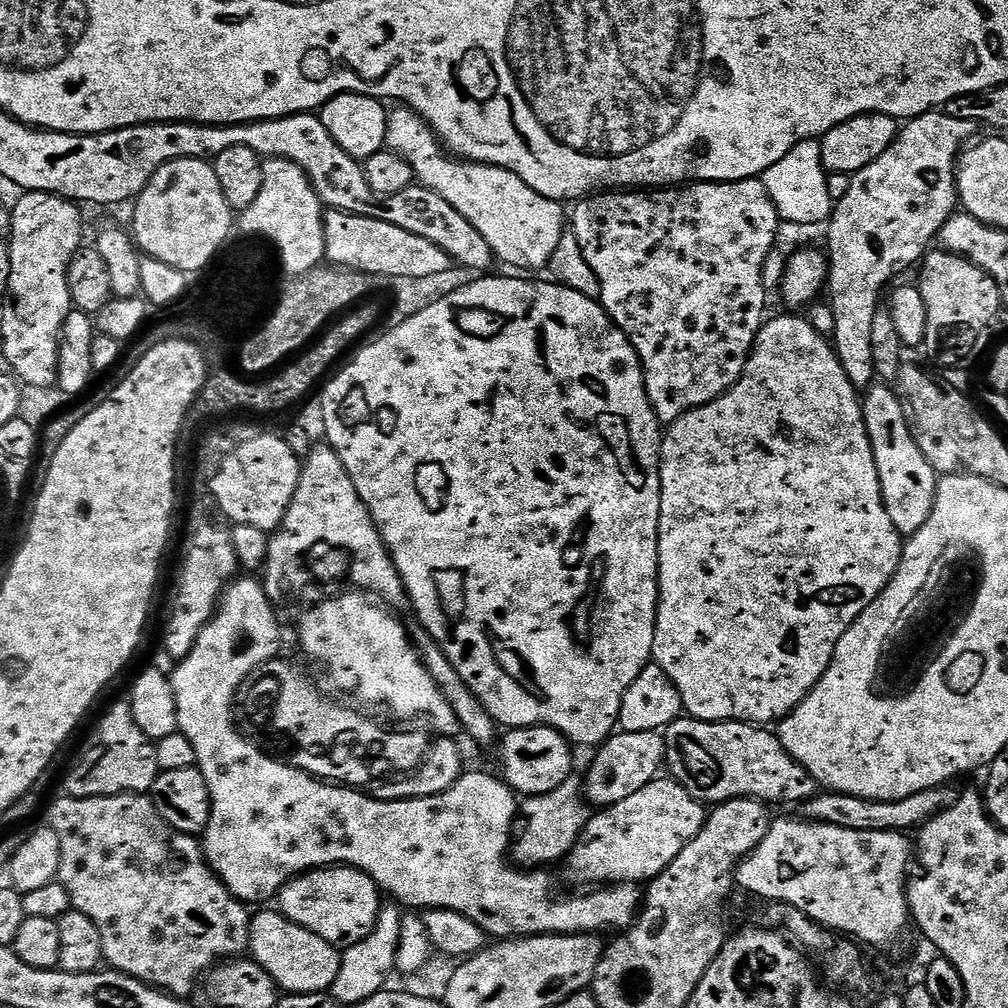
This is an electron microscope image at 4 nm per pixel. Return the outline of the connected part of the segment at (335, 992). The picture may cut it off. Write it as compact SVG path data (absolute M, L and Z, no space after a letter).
M388 902L380 909L380 917L376 919L374 930L362 938L354 946L343 949L340 965L338 966L338 978L334 978L330 994L337 1005L354 1006L358 1002L366 1002L374 994L385 991L388 975L396 968L396 955L398 954L398 934L402 934L400 919L402 912L395 903Z

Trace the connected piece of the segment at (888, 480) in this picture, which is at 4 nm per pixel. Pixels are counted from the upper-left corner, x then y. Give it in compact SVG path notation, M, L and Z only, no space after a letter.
M876 382L863 393L864 421L874 450L874 466L878 466L878 482L882 486L882 498L894 530L901 538L911 538L924 531L926 522L934 510L938 473L926 462L926 454L918 450L914 434L906 422L906 414L900 399L887 383Z

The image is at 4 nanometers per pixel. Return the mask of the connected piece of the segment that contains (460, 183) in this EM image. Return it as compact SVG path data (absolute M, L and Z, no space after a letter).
M396 106L389 111L388 125L386 126L386 148L387 151L399 154L399 156L401 156L401 158L404 159L410 167L412 167L413 177L415 177L419 183L423 184L425 188L429 188L438 194L442 194L442 198L446 198L446 202L448 202L454 210L457 210L460 214L462 214L462 216L466 218L466 220L470 222L470 224L474 226L480 234L482 234L482 238L489 243L493 255L499 261L501 259L504 263L514 267L511 269L522 272L527 272L526 270L538 270L540 268L542 270L547 267L552 254L554 254L554 250L556 250L561 240L561 236L566 231L566 212L563 212L563 205L559 201L548 199L544 195L538 194L538 192L532 190L530 186L526 186L526 184L510 170L506 170L505 168L493 168L491 164L474 164L471 162L465 162L459 158L453 158L451 155L445 154L442 151L440 141L436 139L436 133L433 132L432 127L428 125L418 113L412 111L412 109L407 106Z

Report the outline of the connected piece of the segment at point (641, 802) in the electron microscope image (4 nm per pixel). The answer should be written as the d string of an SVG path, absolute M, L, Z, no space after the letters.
M671 778L652 780L637 793L596 813L589 819L588 825L584 827L566 857L568 876L574 883L584 884L580 886L639 885L652 880L662 874L662 870L666 870L666 866L670 866L670 862L674 862L678 854L682 854L686 842L690 842L700 833L706 819L705 805L694 799L688 789L677 780Z

